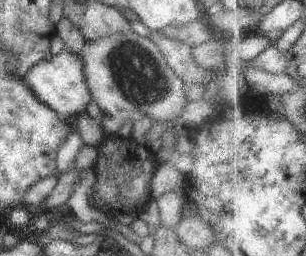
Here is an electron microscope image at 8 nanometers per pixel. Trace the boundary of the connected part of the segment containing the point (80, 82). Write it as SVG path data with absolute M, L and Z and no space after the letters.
M68 50L50 55L30 66L20 79L44 105L54 110L60 117L71 119L81 114L86 111L86 105L91 101L87 83L84 81L82 58Z

